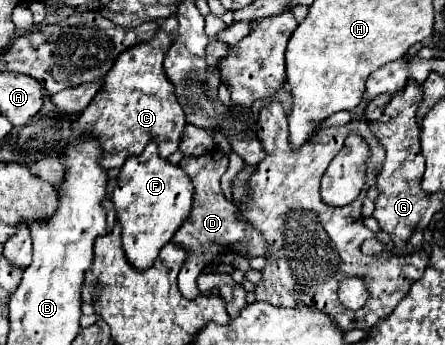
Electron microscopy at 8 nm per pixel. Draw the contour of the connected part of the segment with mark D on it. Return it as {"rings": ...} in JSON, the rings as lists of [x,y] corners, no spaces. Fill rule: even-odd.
{"rings":[[[214,151],[200,155],[200,157],[184,157],[180,161],[180,167],[184,169],[184,173],[192,179],[194,185],[194,203],[192,203],[192,211],[188,215],[188,219],[182,223],[182,227],[176,231],[176,235],[172,237],[174,245],[184,247],[188,259],[184,261],[184,267],[180,269],[178,275],[178,285],[180,291],[186,299],[194,299],[200,291],[196,285],[198,275],[202,273],[202,269],[206,265],[210,265],[220,253],[226,253],[234,243],[242,243],[244,245],[244,257],[256,257],[256,255],[264,255],[266,243],[262,239],[262,235],[246,221],[240,221],[236,217],[238,207],[228,201],[220,189],[220,177],[224,175],[226,167],[228,167],[228,155],[222,151]]]}

